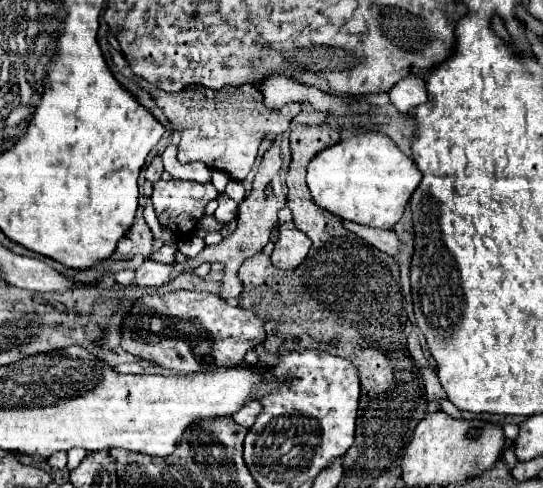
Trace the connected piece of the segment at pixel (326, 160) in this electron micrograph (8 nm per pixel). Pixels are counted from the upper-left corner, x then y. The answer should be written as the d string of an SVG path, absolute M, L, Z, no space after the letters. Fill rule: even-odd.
M362 132L354 138L338 142L322 150L308 166L308 188L318 208L338 216L340 220L350 220L356 224L382 228L382 230L392 230L396 226L420 180L422 180L422 172L416 168L414 160L402 154L388 136L378 132Z

